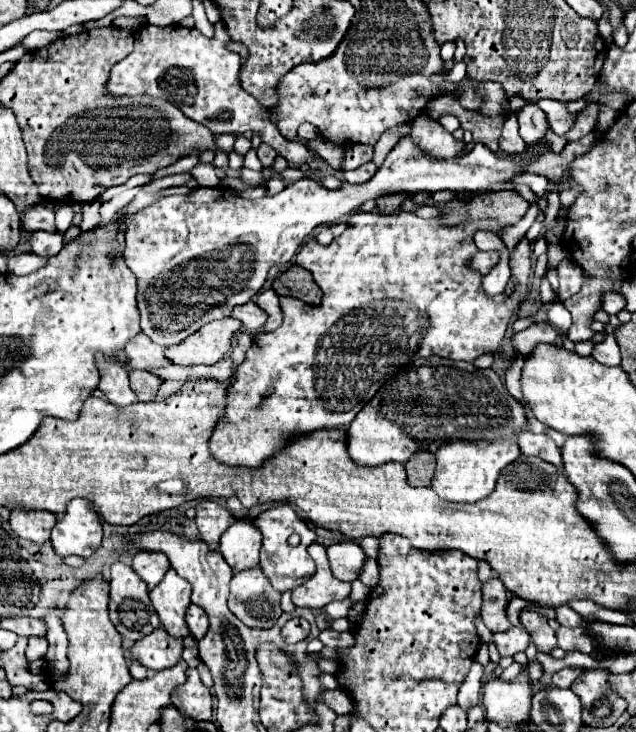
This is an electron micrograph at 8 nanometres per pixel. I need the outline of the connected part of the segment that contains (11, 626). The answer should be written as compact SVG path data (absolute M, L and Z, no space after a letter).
M3 618L3 628L19 636L45 636L45 626L35 618Z

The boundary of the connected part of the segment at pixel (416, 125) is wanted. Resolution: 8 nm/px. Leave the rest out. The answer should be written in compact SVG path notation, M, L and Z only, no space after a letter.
M415 118L411 126L411 138L417 138L417 146L433 158L453 158L463 154L465 142L453 138L453 134L445 132L437 122L429 122L427 118Z

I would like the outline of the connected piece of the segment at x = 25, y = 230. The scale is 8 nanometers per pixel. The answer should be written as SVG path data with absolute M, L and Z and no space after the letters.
M45 202L27 206L27 210L23 210L23 218L19 226L20 243L24 243L27 240L27 234L33 230L47 230L47 232L57 230L55 220L53 220L53 210Z

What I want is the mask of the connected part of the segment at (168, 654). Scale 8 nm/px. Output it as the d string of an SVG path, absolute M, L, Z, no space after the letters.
M155 628L151 636L141 638L131 646L131 654L145 668L163 670L173 668L183 654L183 638L169 636L163 628Z

